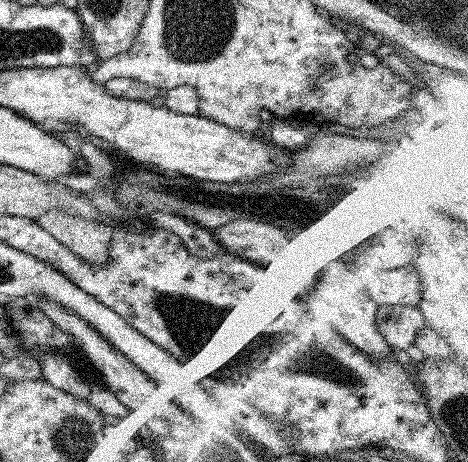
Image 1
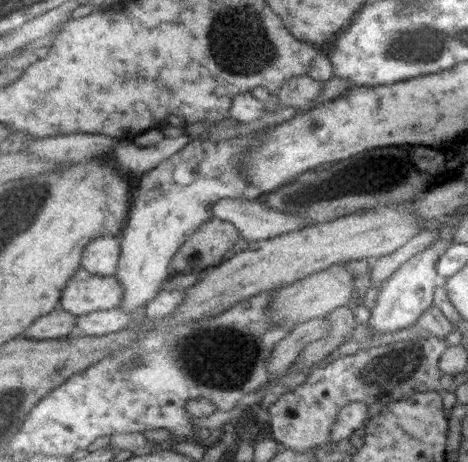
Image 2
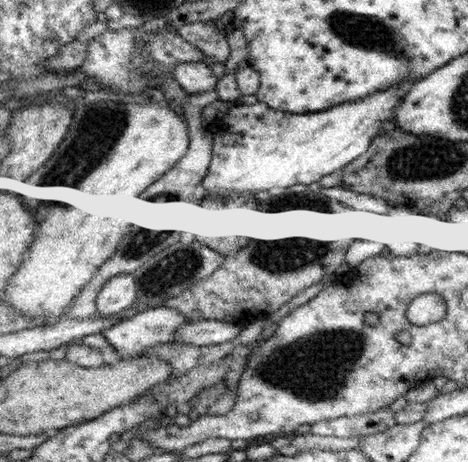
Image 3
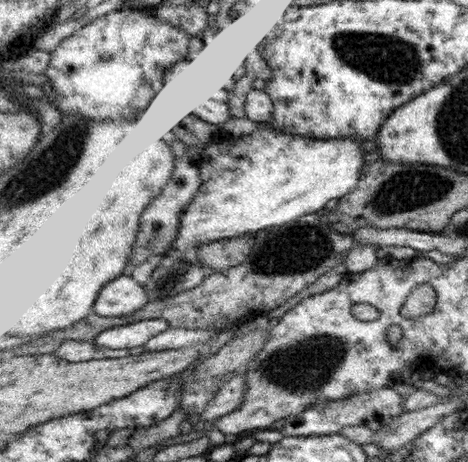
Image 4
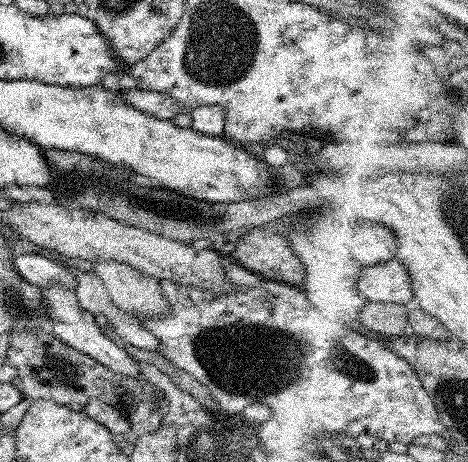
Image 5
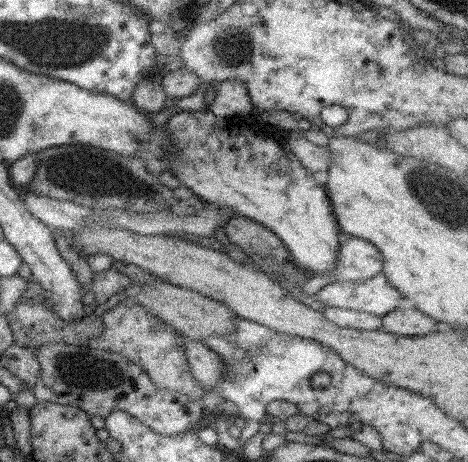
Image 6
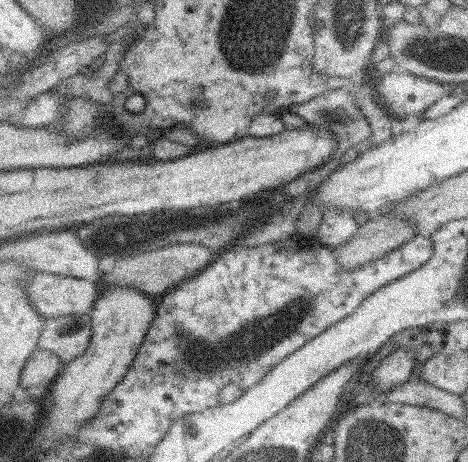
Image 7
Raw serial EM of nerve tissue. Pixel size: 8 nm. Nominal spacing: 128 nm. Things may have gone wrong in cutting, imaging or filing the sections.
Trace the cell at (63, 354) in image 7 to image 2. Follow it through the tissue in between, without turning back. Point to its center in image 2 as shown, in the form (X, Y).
(101, 323)

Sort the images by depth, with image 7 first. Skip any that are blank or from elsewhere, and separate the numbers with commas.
7, 1, 5, 2, 6, 4, 3

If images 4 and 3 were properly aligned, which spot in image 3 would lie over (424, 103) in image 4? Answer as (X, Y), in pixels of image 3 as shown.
(428, 83)

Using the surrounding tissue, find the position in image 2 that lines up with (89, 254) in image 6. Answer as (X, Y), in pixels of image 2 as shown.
(378, 254)

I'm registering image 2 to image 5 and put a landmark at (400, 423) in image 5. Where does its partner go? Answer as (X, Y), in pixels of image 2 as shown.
(69, 431)

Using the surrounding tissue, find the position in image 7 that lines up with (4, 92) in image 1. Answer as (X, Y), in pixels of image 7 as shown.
(445, 99)

